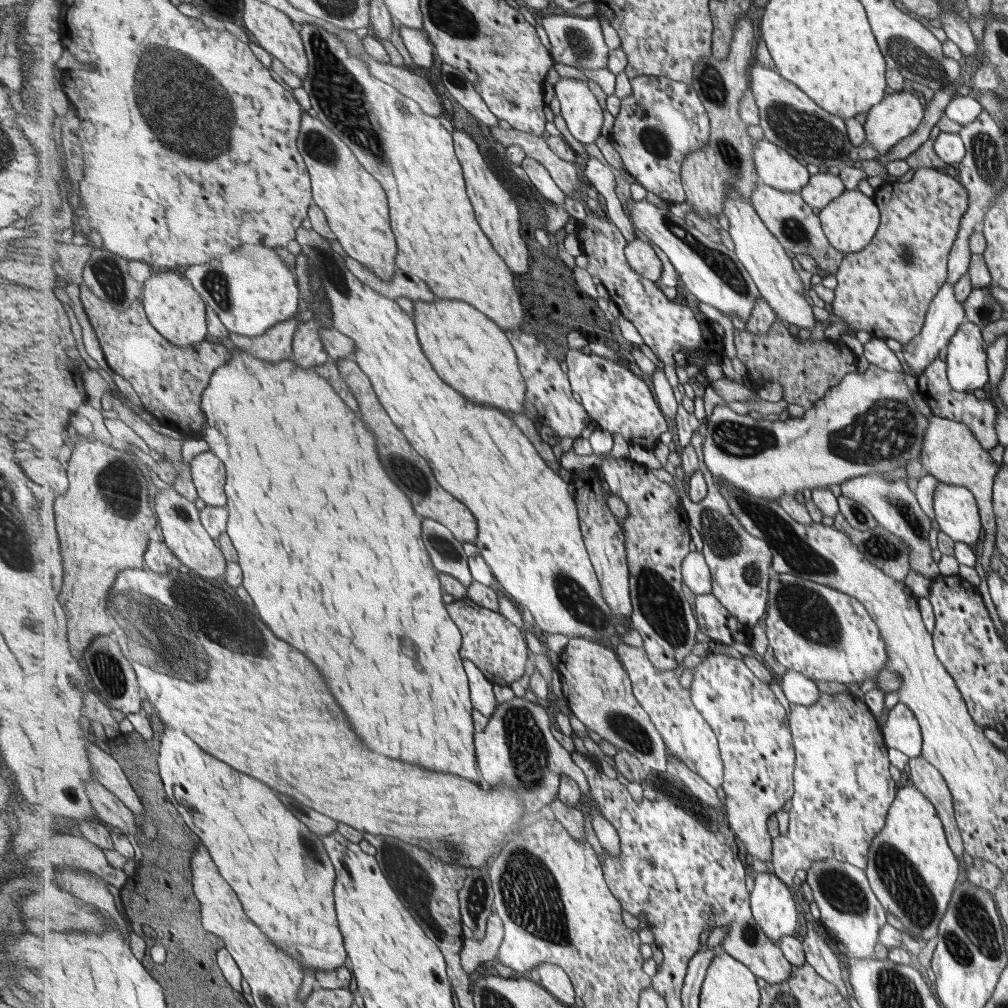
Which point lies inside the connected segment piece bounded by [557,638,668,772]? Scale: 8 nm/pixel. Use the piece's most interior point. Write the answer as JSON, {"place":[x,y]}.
{"place":[599,691]}

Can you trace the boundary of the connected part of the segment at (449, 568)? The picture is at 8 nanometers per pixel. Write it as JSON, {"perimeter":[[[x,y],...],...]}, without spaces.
{"perimeter":[[[423,517],[423,540],[431,555],[435,568],[441,573],[451,574],[466,587],[474,583],[470,571],[469,557],[463,550],[463,543],[444,524]]]}

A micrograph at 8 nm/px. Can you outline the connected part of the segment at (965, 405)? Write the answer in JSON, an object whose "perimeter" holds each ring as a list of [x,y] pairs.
{"perimeter":[[[942,356],[936,357],[928,366],[918,374],[916,380],[912,380],[915,389],[919,390],[919,394],[923,396],[923,400],[927,402],[927,406],[931,408],[933,416],[939,418],[947,418],[953,422],[960,422],[970,428],[970,431],[977,438],[978,442],[985,450],[995,448],[998,444],[997,433],[995,430],[995,419],[997,410],[989,401],[977,400],[971,392],[955,392],[949,388],[950,384],[945,378],[945,362]]]}

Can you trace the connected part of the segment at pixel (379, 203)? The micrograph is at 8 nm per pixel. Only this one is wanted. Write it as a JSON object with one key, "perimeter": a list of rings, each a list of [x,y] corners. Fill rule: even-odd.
{"perimeter":[[[304,112],[297,143],[312,174],[314,203],[325,211],[346,254],[362,262],[382,280],[394,280],[399,268],[397,255],[400,248],[391,226],[389,198],[381,182],[363,168],[353,150],[349,150],[349,146],[317,116]]]}

